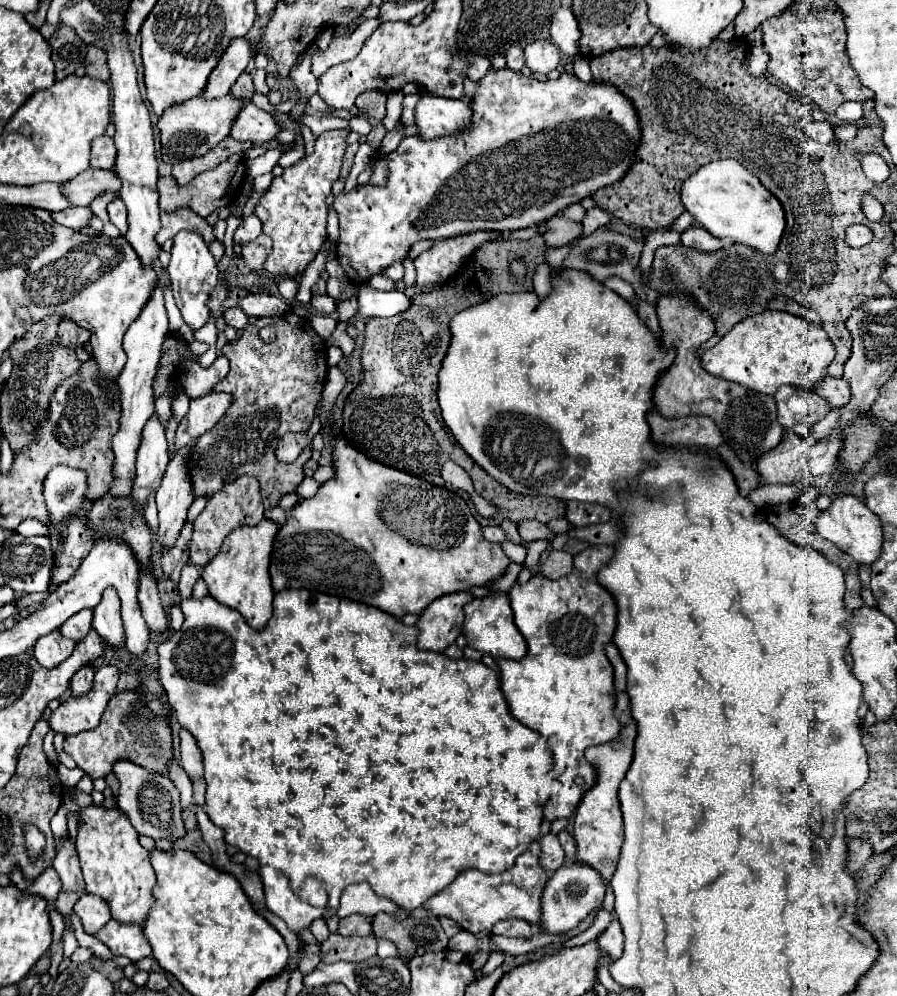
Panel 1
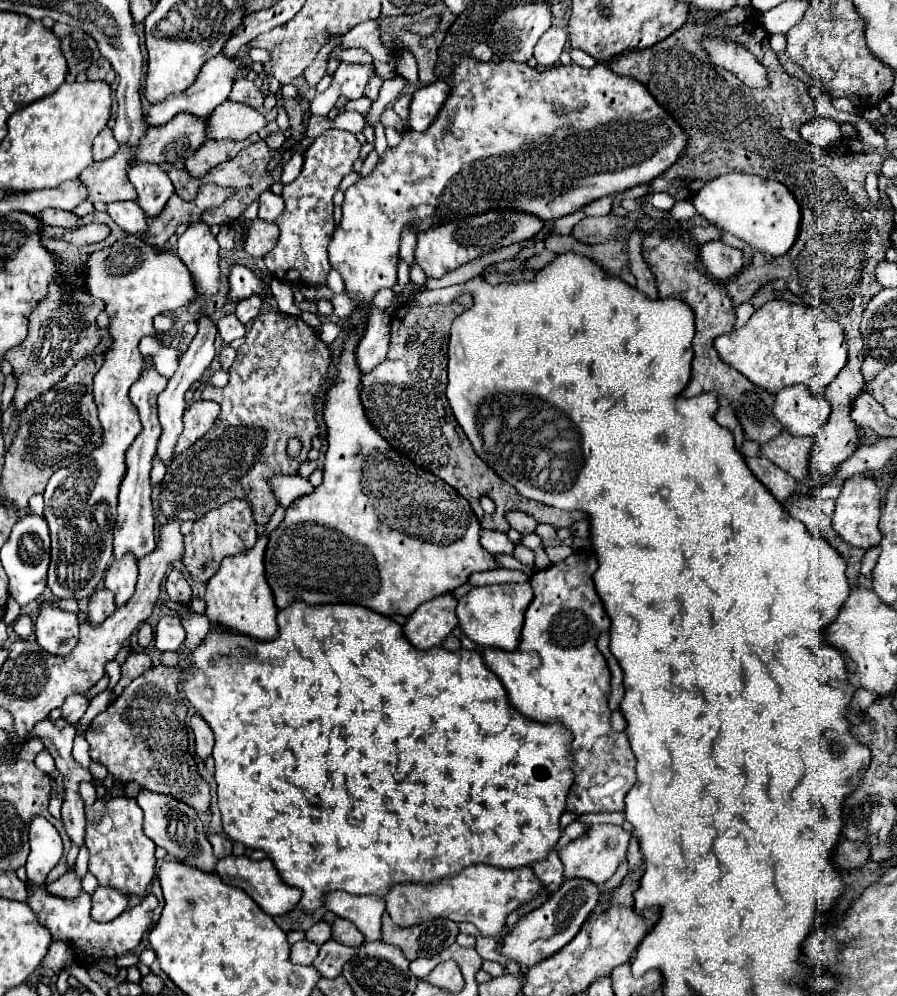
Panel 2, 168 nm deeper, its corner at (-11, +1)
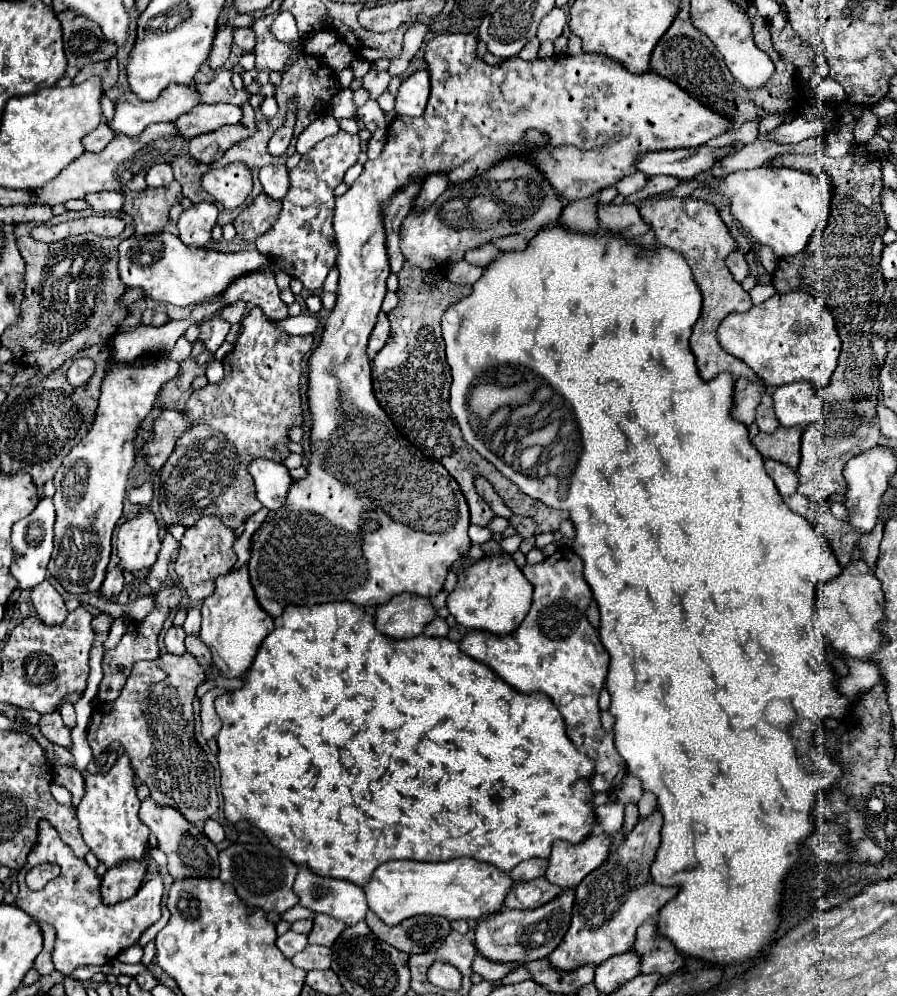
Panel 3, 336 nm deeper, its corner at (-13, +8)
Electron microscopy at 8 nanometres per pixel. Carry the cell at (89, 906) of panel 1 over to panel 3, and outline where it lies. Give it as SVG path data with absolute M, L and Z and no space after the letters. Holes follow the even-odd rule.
M146 856L142 862L140 860L122 860L120 864L108 868L108 872L102 878L102 900L106 904L118 904L122 900L132 898L138 892L138 888L142 886L146 872L148 872L148 858Z

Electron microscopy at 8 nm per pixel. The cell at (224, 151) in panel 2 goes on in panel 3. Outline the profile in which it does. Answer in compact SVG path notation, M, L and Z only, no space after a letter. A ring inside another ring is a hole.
M240 104L242 112L244 112L244 122L238 122L234 126L222 126L216 132L208 132L204 136L196 136L192 138L190 144L190 154L204 164L212 164L216 162L230 146L234 146L236 142L248 138L254 134L254 108L250 104Z

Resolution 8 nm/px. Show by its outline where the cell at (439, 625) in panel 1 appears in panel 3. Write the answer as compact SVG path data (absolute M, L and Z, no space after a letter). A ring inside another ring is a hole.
M398 594L376 608L374 626L388 638L412 638L424 632L424 626L436 618L430 600L416 594Z

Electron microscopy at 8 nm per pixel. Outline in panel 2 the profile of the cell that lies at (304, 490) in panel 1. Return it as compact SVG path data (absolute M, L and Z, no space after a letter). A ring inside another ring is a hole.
M296 475L296 477L274 477L272 485L274 485L274 493L278 497L278 503L284 507L288 507L294 499L300 499L300 497L314 491L312 483L300 475Z

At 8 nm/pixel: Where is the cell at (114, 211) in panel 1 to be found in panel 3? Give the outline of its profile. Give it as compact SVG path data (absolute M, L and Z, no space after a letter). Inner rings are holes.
M96 192L84 198L96 212L120 212L124 206L124 196L120 192Z

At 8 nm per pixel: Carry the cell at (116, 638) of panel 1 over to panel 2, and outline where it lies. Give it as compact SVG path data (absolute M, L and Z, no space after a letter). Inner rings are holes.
M112 561L110 569L106 571L104 585L114 593L116 607L124 607L130 597L134 595L134 585L138 577L138 567L134 561Z

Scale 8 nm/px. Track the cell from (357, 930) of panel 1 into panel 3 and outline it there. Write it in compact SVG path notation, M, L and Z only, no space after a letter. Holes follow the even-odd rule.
M318 914L314 918L314 928L308 934L308 944L322 944L322 946L332 946L334 938L344 930L344 922L336 922L334 918L328 918L324 914Z

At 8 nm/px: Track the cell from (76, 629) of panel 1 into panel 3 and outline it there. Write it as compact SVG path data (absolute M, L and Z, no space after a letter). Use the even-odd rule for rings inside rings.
M116 566L116 568L110 568L108 574L106 574L106 580L102 584L102 598L108 598L108 600L114 600L124 588L124 576L122 576L122 570Z

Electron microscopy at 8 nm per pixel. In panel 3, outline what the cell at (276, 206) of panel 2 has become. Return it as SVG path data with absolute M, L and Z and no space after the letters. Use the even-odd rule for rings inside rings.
M274 164L274 166L264 166L260 170L260 182L264 186L264 192L274 198L282 200L290 188L288 182L288 168L286 164Z

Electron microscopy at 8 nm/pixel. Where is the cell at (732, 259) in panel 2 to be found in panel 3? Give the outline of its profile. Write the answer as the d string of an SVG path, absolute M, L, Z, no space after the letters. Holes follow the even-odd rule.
M736 250L734 254L730 254L728 268L730 268L730 272L732 272L732 276L734 276L736 282L742 282L748 276L748 264L746 264L746 258L744 258L744 254L740 250Z

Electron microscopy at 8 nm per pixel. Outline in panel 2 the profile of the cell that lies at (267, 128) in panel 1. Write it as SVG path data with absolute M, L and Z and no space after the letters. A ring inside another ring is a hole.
M224 101L224 105L218 105L218 109L214 109L208 121L210 129L206 133L210 133L210 139L232 141L244 141L252 133L258 133L268 125L268 119L254 107L234 101Z

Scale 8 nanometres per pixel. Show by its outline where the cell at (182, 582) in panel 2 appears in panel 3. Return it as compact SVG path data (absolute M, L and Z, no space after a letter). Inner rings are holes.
M168 586L168 588L162 588L156 596L154 596L154 610L140 622L132 622L124 636L120 638L120 642L116 644L116 648L112 650L106 650L104 652L104 658L102 658L102 670L104 670L104 678L100 682L100 690L98 690L98 700L100 702L114 702L118 696L120 696L120 690L124 688L126 684L126 678L128 678L128 672L132 670L132 664L136 660L154 660L160 656L158 652L158 634L162 630L162 624L164 620L168 618L168 614L178 606L178 602L182 600L184 594L180 594L180 588L174 588L174 586Z

